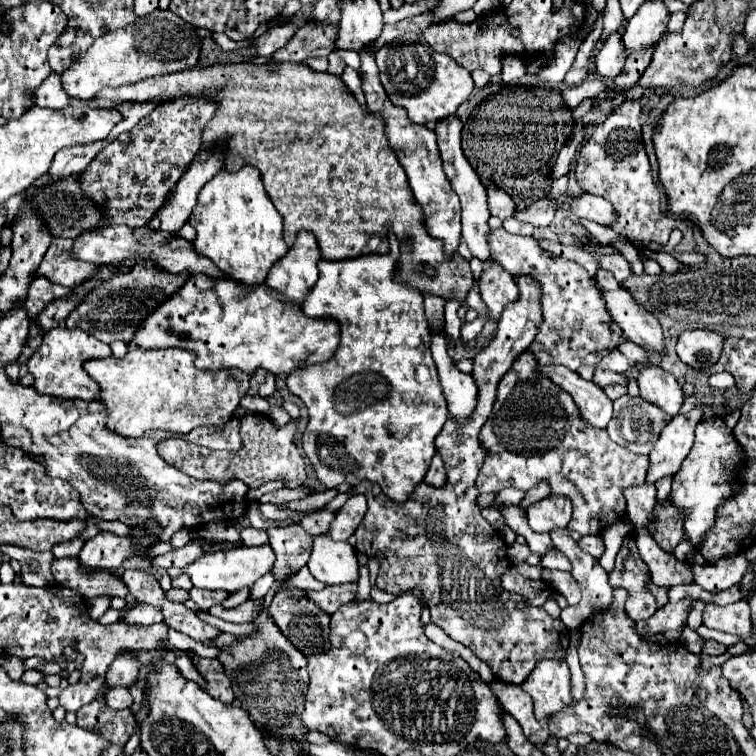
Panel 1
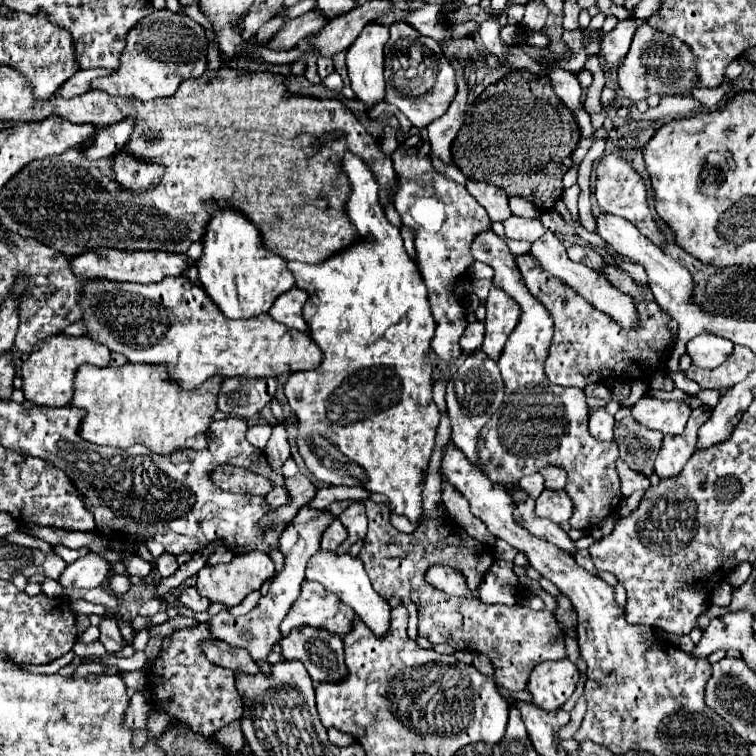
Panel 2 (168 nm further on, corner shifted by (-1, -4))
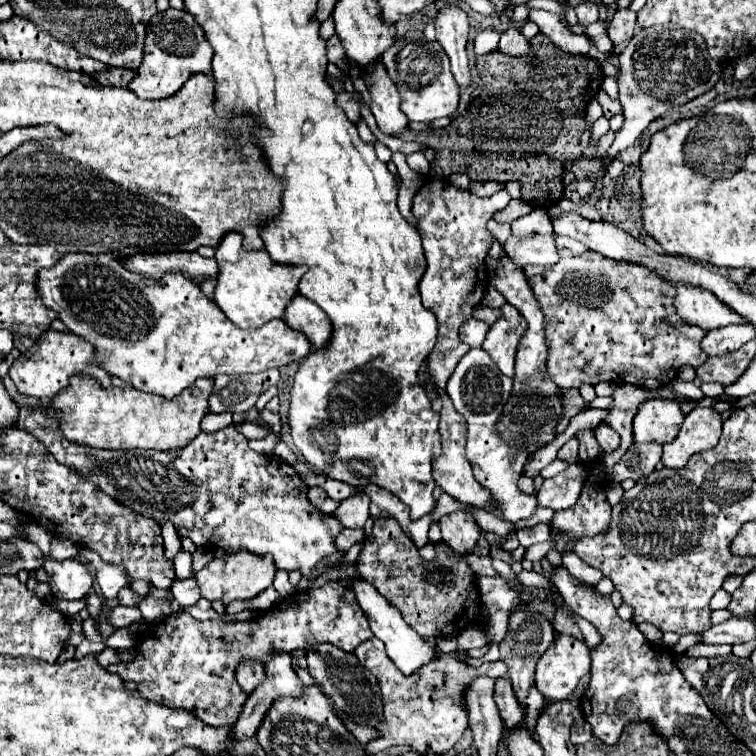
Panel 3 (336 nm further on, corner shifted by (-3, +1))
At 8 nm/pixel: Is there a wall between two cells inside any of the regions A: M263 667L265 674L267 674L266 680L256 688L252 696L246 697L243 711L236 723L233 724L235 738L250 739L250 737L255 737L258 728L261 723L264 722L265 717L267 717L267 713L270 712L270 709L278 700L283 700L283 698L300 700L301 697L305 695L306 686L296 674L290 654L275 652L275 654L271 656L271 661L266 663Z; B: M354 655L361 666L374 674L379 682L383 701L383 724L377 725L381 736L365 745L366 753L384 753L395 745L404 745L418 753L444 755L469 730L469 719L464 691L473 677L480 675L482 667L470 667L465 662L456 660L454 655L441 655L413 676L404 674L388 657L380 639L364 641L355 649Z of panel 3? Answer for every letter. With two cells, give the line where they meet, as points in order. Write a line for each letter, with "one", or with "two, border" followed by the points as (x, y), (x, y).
A: one
B: one

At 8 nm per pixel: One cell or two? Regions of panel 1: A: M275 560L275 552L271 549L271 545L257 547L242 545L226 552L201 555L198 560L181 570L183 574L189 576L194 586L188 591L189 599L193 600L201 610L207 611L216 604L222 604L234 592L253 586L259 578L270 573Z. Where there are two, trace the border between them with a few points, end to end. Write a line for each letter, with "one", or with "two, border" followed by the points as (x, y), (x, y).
A: two, border (194, 587), (222, 589), (230, 594)

